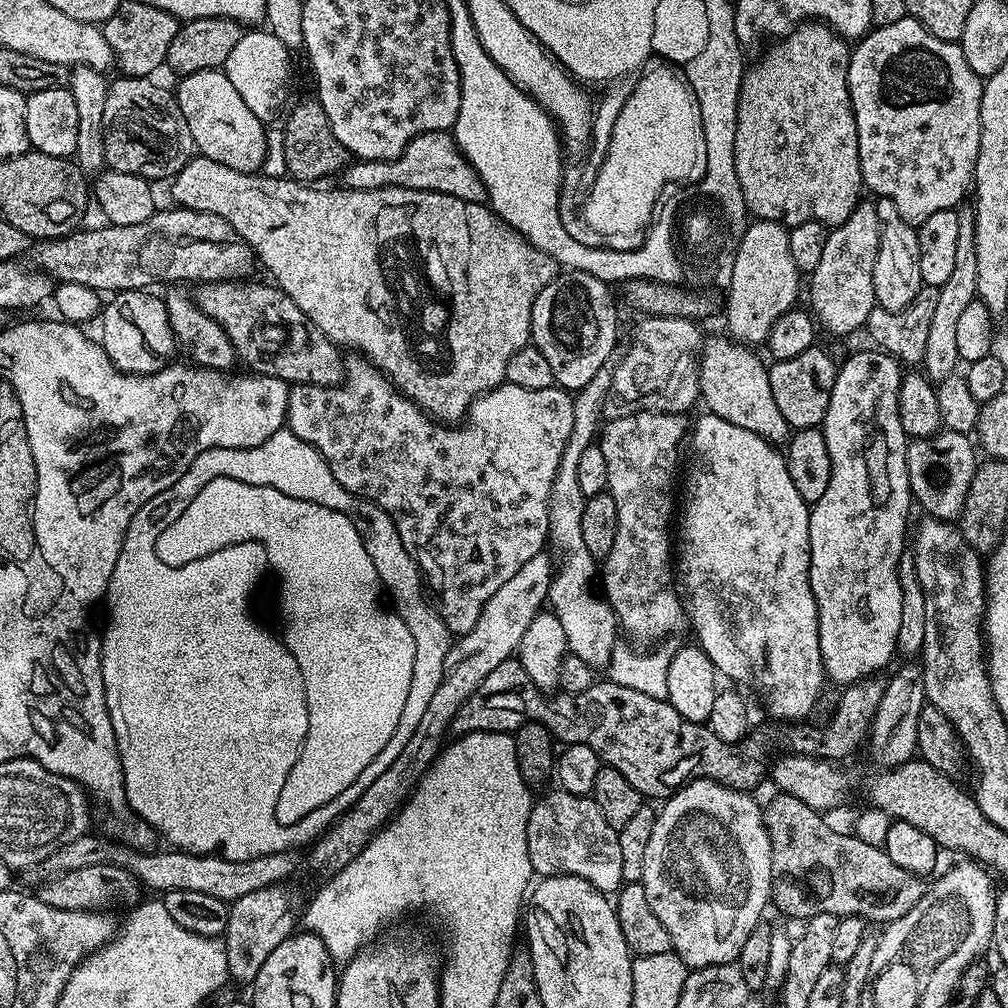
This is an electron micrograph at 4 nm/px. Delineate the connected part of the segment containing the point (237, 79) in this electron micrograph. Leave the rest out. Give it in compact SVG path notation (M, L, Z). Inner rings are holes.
M250 30L243 33L235 48L230 52L224 71L234 90L242 96L246 106L259 120L270 122L283 106L290 86L291 51L267 30Z

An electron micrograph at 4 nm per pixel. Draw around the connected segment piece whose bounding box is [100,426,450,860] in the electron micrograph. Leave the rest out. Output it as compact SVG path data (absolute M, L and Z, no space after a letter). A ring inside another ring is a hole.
M286 426L279 428L274 434L270 434L270 438L266 438L266 442L262 442L262 446L254 446L253 448L207 448L202 450L194 458L194 462L190 462L188 473L178 483L162 490L162 494L150 498L150 502L146 502L146 506L142 506L138 510L138 514L134 514L134 518L130 518L130 526L124 535L122 550L118 550L118 562L114 562L114 574L110 574L110 582L108 583L108 595L106 597L108 621L105 622L104 628L102 624L100 665L102 666L106 706L110 714L110 722L114 726L114 738L118 742L118 754L122 762L126 798L128 804L132 807L133 813L139 819L145 820L163 839L165 836L169 840L168 844L173 849L196 853L200 856L215 854L230 860L248 860L258 858L260 855L268 855L271 852L286 851L288 849L300 850L319 840L319 834L312 834L312 839L308 837L308 834L306 834L308 826L320 826L320 814L339 814L339 816L343 816L345 811L351 808L352 803L368 789L370 782L374 782L374 778L378 778L378 774L390 770L388 762L394 762L394 758L398 758L398 754L402 754L402 738L410 736L410 734L414 734L414 730L418 730L418 722L422 722L422 713L426 710L430 698L434 698L434 690L438 690L438 686L442 682L446 654L450 647L450 633L448 627L444 624L444 619L440 617L439 611L434 610L431 603L428 603L429 605L424 604L424 596L426 600L425 577L416 564L416 559L410 554L410 550L406 550L406 546L402 546L402 538L398 538L398 530L394 526L394 522L377 504L372 504L369 500L350 494L350 490L346 490L346 486L342 486L342 482L338 482L338 478L334 478L334 474L330 474L330 466L326 462L326 458L322 458L322 454L318 454L318 450L314 450L314 446L302 442L302 438L298 438L298 434L294 434ZM214 478L234 478L238 482L246 482L247 484L269 484L274 490L278 490L290 498L309 500L318 506L326 506L330 510L338 510L342 514L346 514L352 519L354 526L360 532L360 537L364 540L366 554L370 554L370 558L374 562L374 570L378 570L378 578L383 591L385 593L392 592L392 600L390 596L391 607L399 612L402 622L406 622L406 630L410 630L410 638L414 638L414 674L410 678L410 694L406 694L406 706L402 706L402 718L398 718L398 730L394 730L390 742L386 742L386 746L382 746L382 754L378 754L378 758L374 758L374 762L370 762L370 766L366 766L364 773L346 791L338 794L338 798L326 802L326 806L306 814L306 818L302 818L302 822L297 824L279 824L276 821L276 796L282 794L282 776L281 773L276 773L276 752L296 754L299 753L300 747L304 745L304 730L308 711L306 686L302 678L302 670L298 670L298 662L294 662L294 654L290 654L290 650L284 644L283 639L279 635L271 636L254 617L248 616L248 603L252 600L252 591L259 586L260 579L264 576L265 565L263 563L261 563L262 565L240 564L238 557L228 556L227 551L222 551L175 568L174 566L168 566L166 562L162 562L162 558L158 558L156 553L156 543L158 542L158 536L162 534L162 530L167 524L174 522L174 518L178 518L178 514L182 514L185 503L192 500L194 494L198 494L198 490L202 490L202 486L206 486L206 482L214 482Z

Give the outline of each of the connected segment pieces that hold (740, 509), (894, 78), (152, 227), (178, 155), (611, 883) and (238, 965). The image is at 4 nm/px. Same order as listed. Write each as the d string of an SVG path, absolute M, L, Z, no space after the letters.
M703 414L691 425L690 431L686 437L686 464L688 460L688 501L684 504L684 521L680 524L680 540L674 544L674 580L678 585L680 593L680 601L684 603L684 615L687 623L690 625L690 632L696 635L695 643L702 651L710 658L710 662L715 666L717 673L721 677L729 676L736 684L745 684L748 688L753 688L756 691L758 699L764 703L764 708L772 716L777 716L780 722L804 722L808 715L816 708L816 703L820 700L820 695L824 692L824 684L826 685L826 677L824 674L824 663L822 662L822 654L818 646L818 610L814 602L814 594L810 590L810 578L808 571L812 563L810 562L810 554L808 553L808 514L810 505L804 501L802 494L798 494L798 489L794 487L794 482L790 479L790 470L788 469L788 461L785 453L778 450L777 445L768 443L763 440L758 434L750 434L750 430L742 430L742 426L734 426L734 422L726 422L726 418L718 418L711 414Z
M909 15L898 22L873 27L857 44L860 45L851 49L848 58L848 93L858 130L864 188L872 191L873 197L894 202L907 224L919 226L938 210L956 208L973 187L984 80L970 70L959 43L934 38L930 30Z
M168 206L168 209L157 210L146 222L138 222L138 226L114 226L108 224L104 228L88 228L69 232L66 236L57 236L55 240L37 243L34 248L39 267L53 281L62 284L81 284L101 294L118 292L135 293L136 288L148 288L151 284L168 284L184 282L180 280L196 280L195 282L215 282L218 280L235 281L244 278L254 265L252 248L226 222L226 218L218 218L218 214L206 214L198 210Z
M121 75L120 80L113 79L108 85L108 93L106 94L106 114L102 114L102 130L104 131L104 145L106 146L106 154L108 155L107 167L113 172L121 172L122 174L138 174L143 180L149 182L157 182L156 180L167 181L169 178L176 176L182 170L182 166L186 166L196 152L196 144L192 140L190 134L190 126L186 126L186 118L182 118L182 110L178 106L175 95L171 91L168 92L160 84L155 84L155 79L145 78L142 76L125 76Z
M563 790L545 791L544 797L537 799L530 810L530 822L526 826L526 846L530 850L530 866L537 877L577 876L599 892L616 894L625 883L622 874L622 846L617 828L610 826L602 815L598 802L592 796L579 796Z
M285 882L266 886L254 893L244 894L231 901L228 910L228 925L222 937L222 960L228 970L228 975L237 985L251 985L252 980L262 970L270 953L282 946L286 938L297 931L296 919L301 919L300 892L294 883Z

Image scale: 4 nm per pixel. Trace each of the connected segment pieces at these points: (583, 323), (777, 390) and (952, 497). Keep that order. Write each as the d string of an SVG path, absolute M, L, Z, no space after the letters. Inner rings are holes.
M564 270L544 287L534 302L531 343L546 358L556 384L569 393L577 393L596 374L603 372L616 352L616 300L608 288L611 288L609 281L594 278L594 274Z
M820 346L802 350L794 358L777 360L768 368L770 391L774 393L774 402L782 418L786 418L789 429L820 428L824 422L826 406L830 406L830 394L836 381L837 361L832 361L828 352L823 352Z
M941 430L934 436L909 439L906 466L912 499L928 511L926 513L931 519L959 521L959 516L964 512L964 503L968 500L968 491L972 488L972 479L978 476L976 452L978 456L977 445L963 432Z

